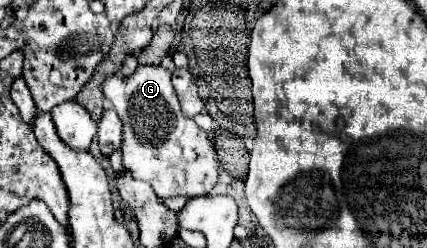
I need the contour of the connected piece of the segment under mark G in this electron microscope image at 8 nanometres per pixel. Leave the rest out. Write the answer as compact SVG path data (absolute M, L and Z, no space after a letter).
M139 65L135 75L131 77L123 77L123 75L109 77L103 83L103 93L107 103L123 119L123 145L121 145L123 167L131 171L135 179L147 181L161 199L179 197L179 195L199 197L199 195L209 195L213 191L217 183L217 169L219 169L213 141L203 129L195 125L193 119L181 113L169 69L165 69L163 65Z

